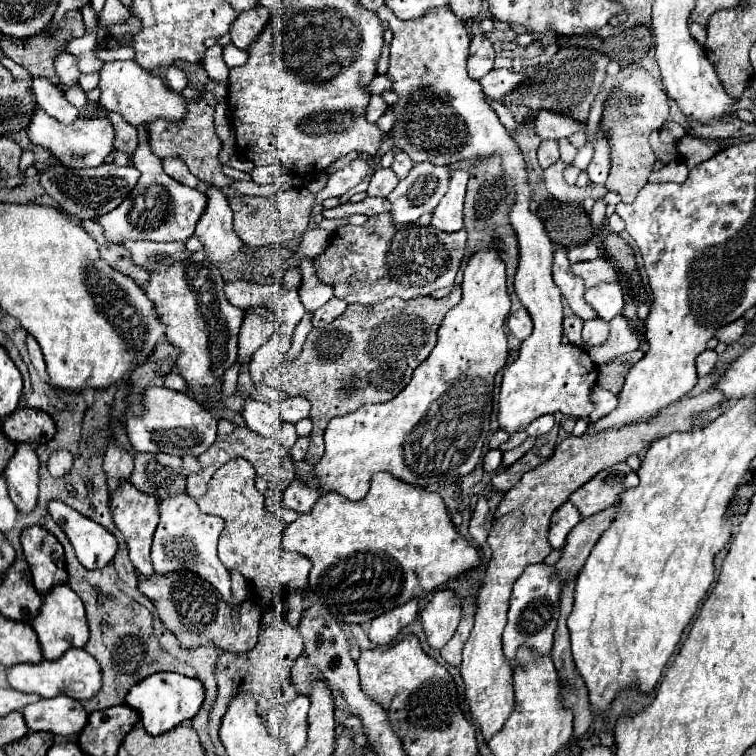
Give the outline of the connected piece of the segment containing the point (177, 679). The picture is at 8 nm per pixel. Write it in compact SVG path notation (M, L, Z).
M153 673L141 681L141 685L135 685L125 701L139 713L149 735L163 735L183 721L191 721L199 713L205 701L205 687L201 681L179 673Z

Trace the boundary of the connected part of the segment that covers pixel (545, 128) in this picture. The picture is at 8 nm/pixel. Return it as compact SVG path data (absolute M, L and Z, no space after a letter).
M539 111L537 119L535 119L535 133L547 141L547 139L561 139L561 137L569 137L573 135L577 129L581 129L581 125L577 125L577 121L559 115L559 113L549 113L549 111Z

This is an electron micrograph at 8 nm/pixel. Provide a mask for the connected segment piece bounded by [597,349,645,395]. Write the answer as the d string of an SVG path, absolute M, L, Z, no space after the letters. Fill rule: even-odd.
M633 351L633 353L627 353L627 355L621 355L621 357L617 357L615 361L611 361L609 365L605 365L605 367L601 367L599 369L599 379L597 379L597 383L603 387L603 389L607 389L607 391L611 391L611 393L621 393L621 389L623 389L623 377L627 375L627 371L643 357L645 353L643 351Z

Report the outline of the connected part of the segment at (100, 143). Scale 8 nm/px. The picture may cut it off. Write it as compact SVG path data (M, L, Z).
M41 105L35 107L25 133L33 145L41 145L41 147L49 149L51 155L57 157L59 163L69 165L69 167L83 167L83 165L97 167L97 165L101 165L103 159L113 151L113 139L115 139L113 123L107 117L97 117L97 119L79 117L73 123L61 123L55 117L47 115Z

